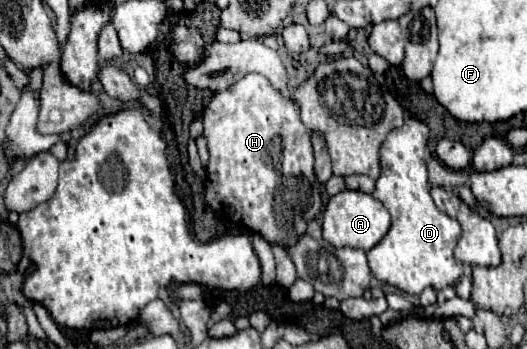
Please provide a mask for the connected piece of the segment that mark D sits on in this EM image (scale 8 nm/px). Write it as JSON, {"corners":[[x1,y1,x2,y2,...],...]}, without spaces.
{"corners":[[411,116,401,128,389,132,381,146,381,176,373,192,373,198,383,202,389,210,393,224,387,236,367,252,369,268,377,280,407,294,421,294,425,288,435,288,439,292,447,286,455,286,465,274,463,264,453,256,461,238,461,226,445,212,439,212,429,194,425,160,427,134,429,128]]}

